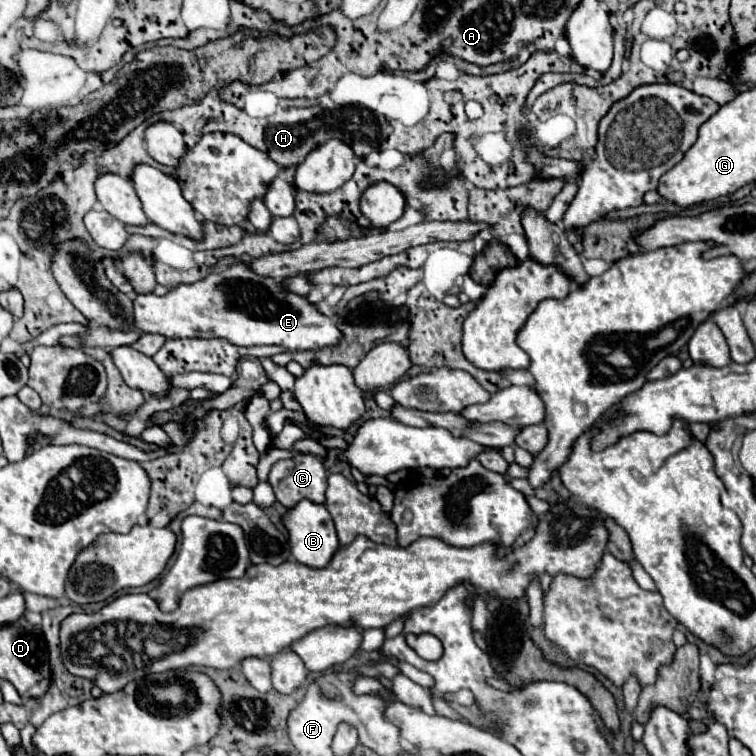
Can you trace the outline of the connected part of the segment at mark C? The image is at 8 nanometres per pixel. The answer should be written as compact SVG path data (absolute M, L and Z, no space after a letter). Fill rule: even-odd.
M297 453L291 459L277 461L269 471L269 485L281 505L293 507L301 499L325 501L327 473L323 463L309 453Z

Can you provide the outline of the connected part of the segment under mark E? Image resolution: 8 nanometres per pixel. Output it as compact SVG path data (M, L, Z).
M243 259L241 265L213 271L197 283L173 287L163 297L155 293L135 295L135 327L171 339L223 337L233 345L283 345L289 351L311 351L339 341L341 333L329 317L321 315L305 297L285 293L279 281L255 275L247 263L249 259Z

